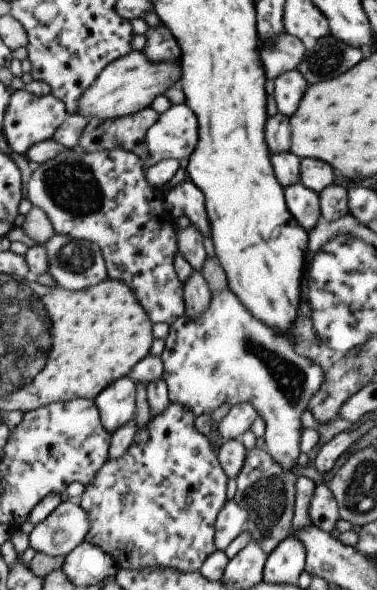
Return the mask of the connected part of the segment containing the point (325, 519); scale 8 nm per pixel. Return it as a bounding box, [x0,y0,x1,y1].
[308,482,339,533]

